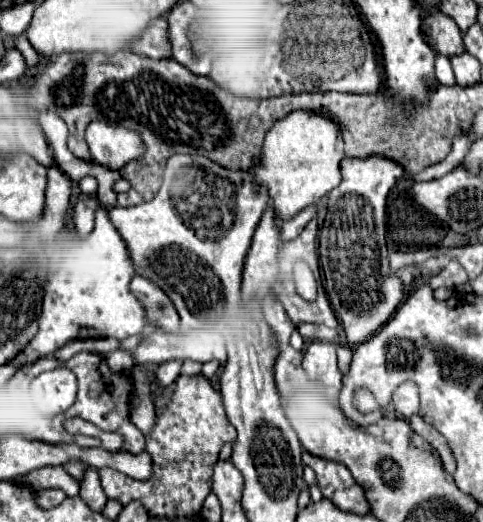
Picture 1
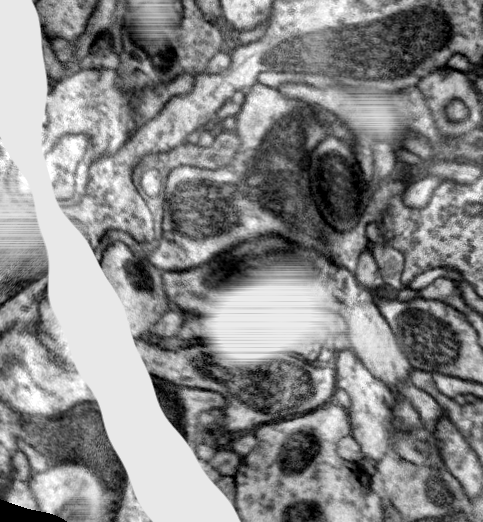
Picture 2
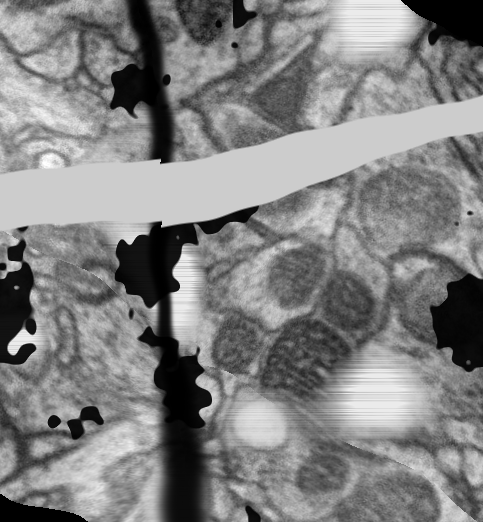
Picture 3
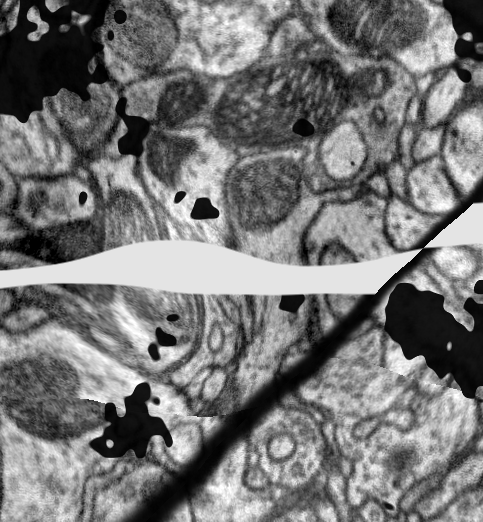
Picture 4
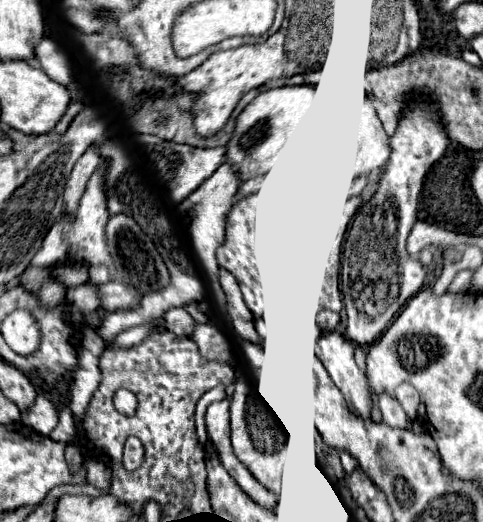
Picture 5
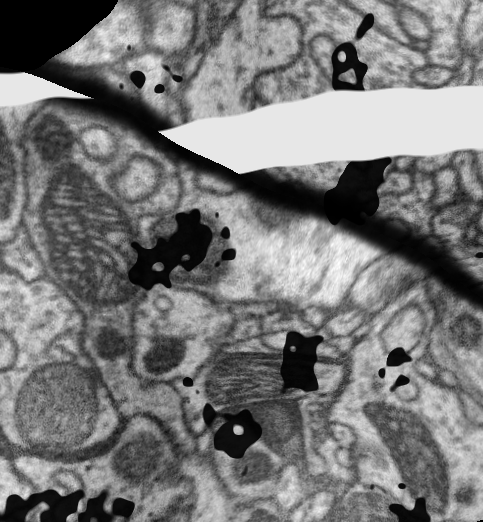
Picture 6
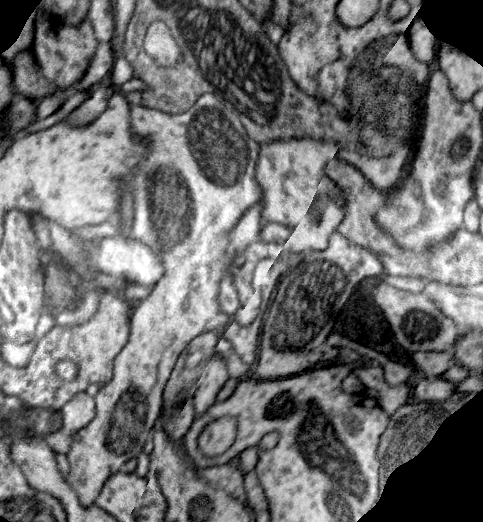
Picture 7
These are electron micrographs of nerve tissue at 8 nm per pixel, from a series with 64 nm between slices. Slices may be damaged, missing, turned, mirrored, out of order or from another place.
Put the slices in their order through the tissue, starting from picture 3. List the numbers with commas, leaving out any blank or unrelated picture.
3, 4, 6, 7, 1, 5, 2

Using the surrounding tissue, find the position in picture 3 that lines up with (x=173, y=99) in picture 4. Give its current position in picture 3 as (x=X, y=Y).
(x=355, y=298)

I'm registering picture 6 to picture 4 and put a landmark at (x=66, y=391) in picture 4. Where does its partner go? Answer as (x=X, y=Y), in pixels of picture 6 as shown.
(x=390, y=408)

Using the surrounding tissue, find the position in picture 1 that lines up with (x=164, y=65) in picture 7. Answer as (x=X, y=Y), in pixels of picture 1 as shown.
(x=120, y=156)

